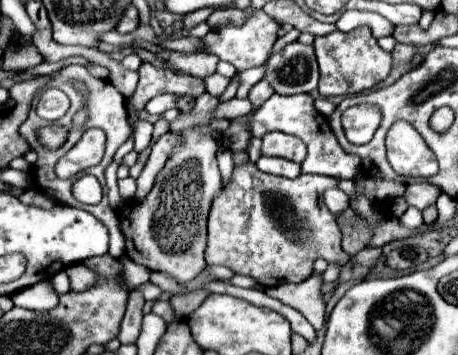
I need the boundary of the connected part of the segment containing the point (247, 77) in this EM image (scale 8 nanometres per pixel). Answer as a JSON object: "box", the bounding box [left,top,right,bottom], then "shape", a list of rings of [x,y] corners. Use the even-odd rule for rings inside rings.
{"box":[236,66,264,98],"shape":[[[258,66],[258,68],[252,68],[252,70],[244,70],[238,74],[238,89],[236,92],[236,98],[248,98],[248,92],[254,84],[258,84],[264,76],[264,68]]]}

